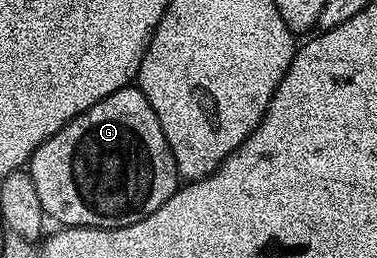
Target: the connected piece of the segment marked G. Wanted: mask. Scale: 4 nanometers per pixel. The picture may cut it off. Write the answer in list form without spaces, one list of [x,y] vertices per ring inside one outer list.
[[[136,84],[119,88],[119,92],[111,92],[111,96],[99,100],[99,104],[87,108],[87,112],[76,114],[64,128],[59,132],[55,132],[55,136],[51,136],[33,153],[32,158],[27,163],[27,173],[29,173],[31,180],[35,184],[35,192],[39,192],[39,204],[43,204],[46,215],[52,221],[54,218],[55,221],[61,222],[57,224],[62,227],[94,226],[100,230],[110,230],[111,228],[130,226],[147,216],[151,216],[151,212],[155,212],[155,208],[162,206],[179,189],[177,165],[171,156],[171,148],[167,144],[167,136],[163,136],[163,128],[159,124],[159,116],[155,116],[155,108],[151,108],[151,104],[147,104],[147,96],[143,96],[141,87]]]

